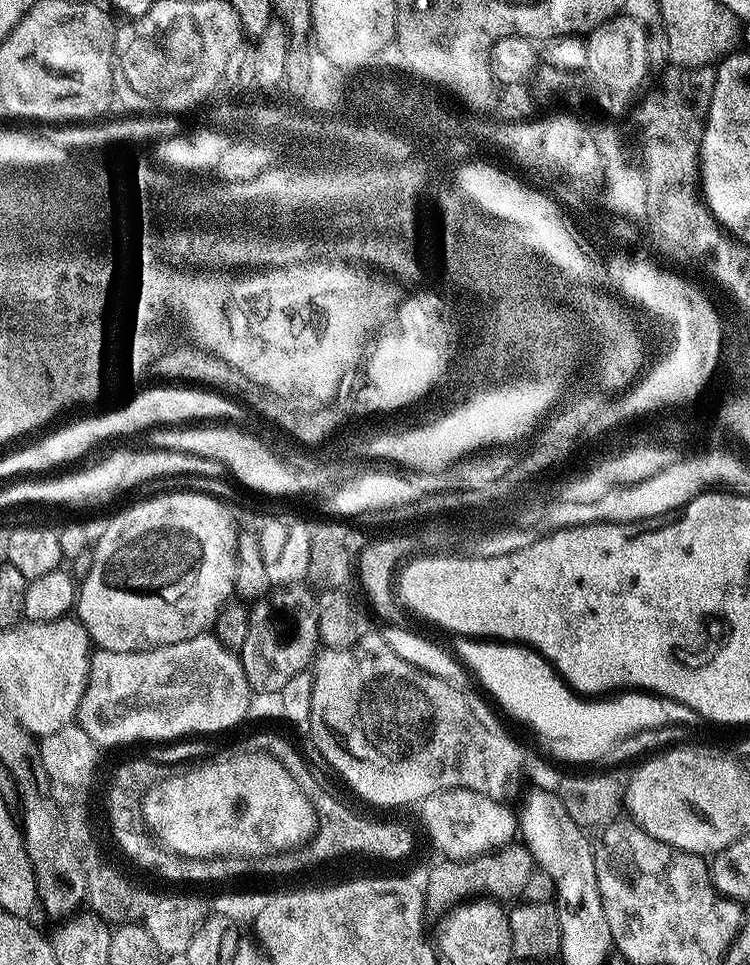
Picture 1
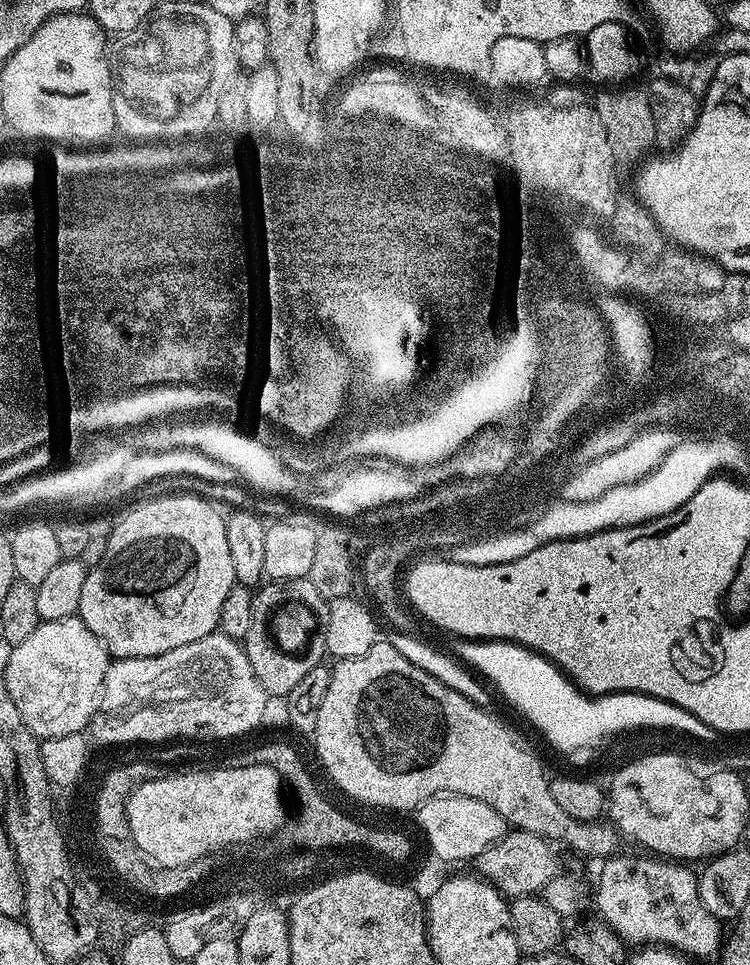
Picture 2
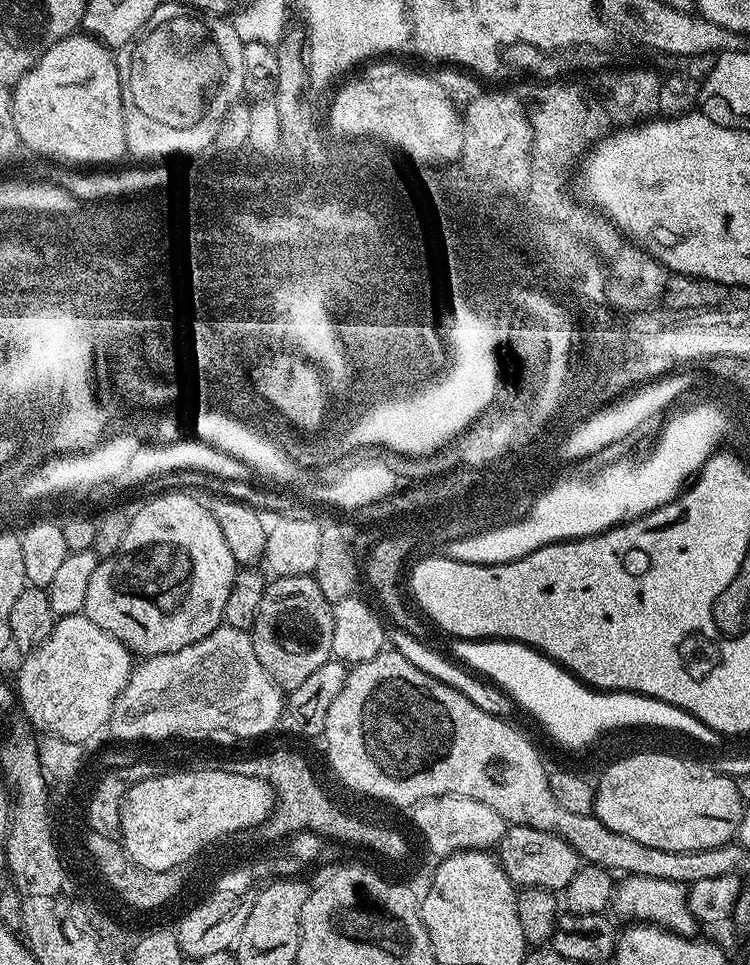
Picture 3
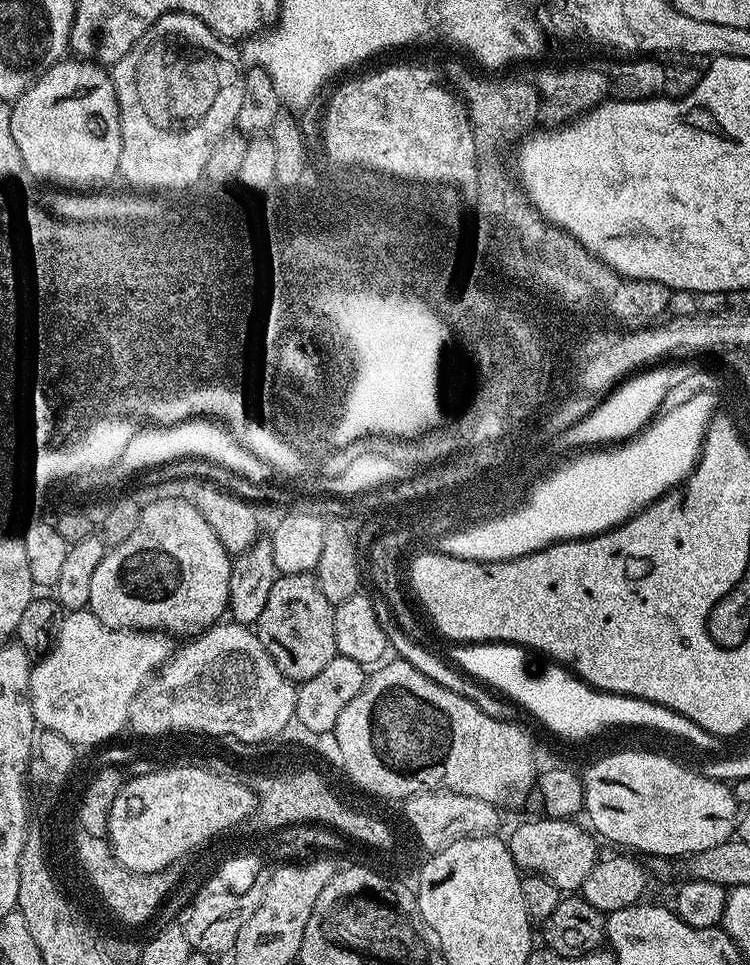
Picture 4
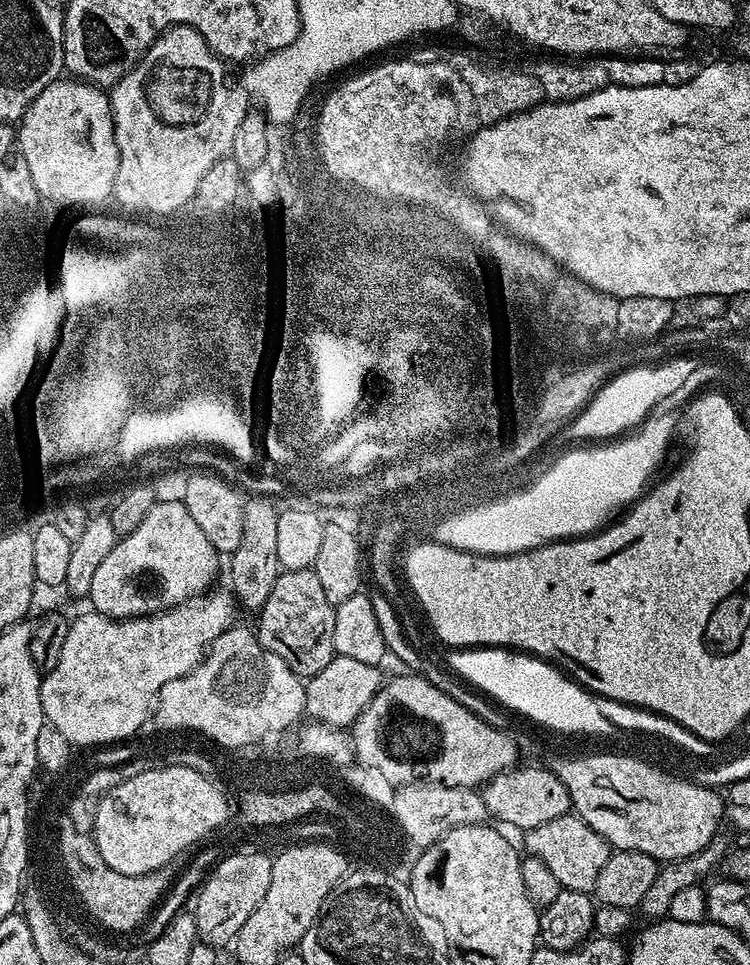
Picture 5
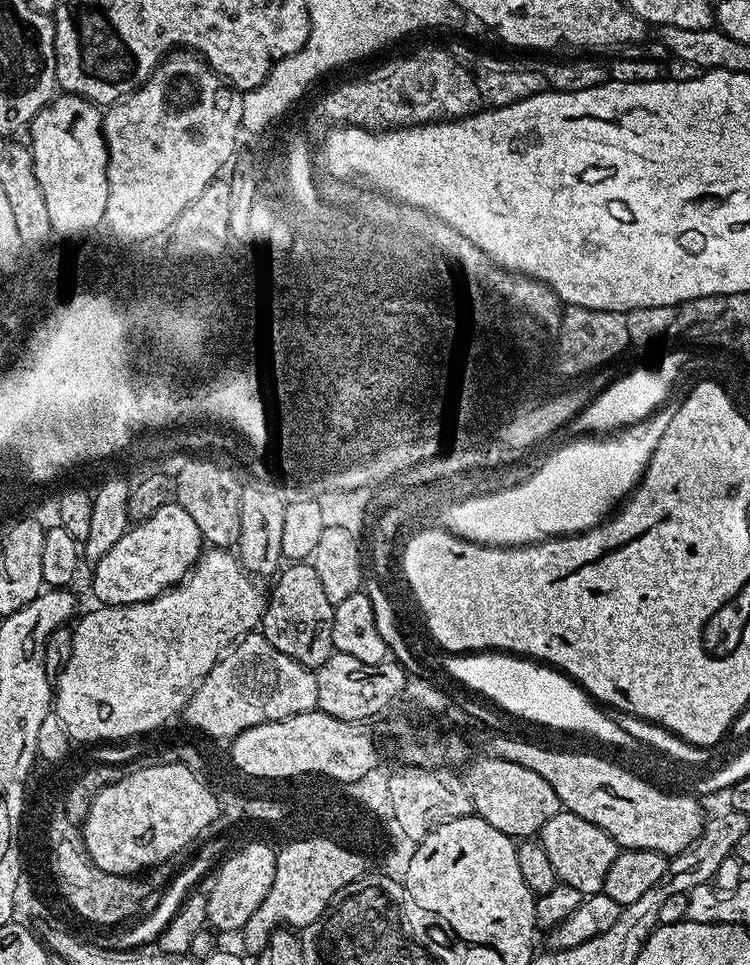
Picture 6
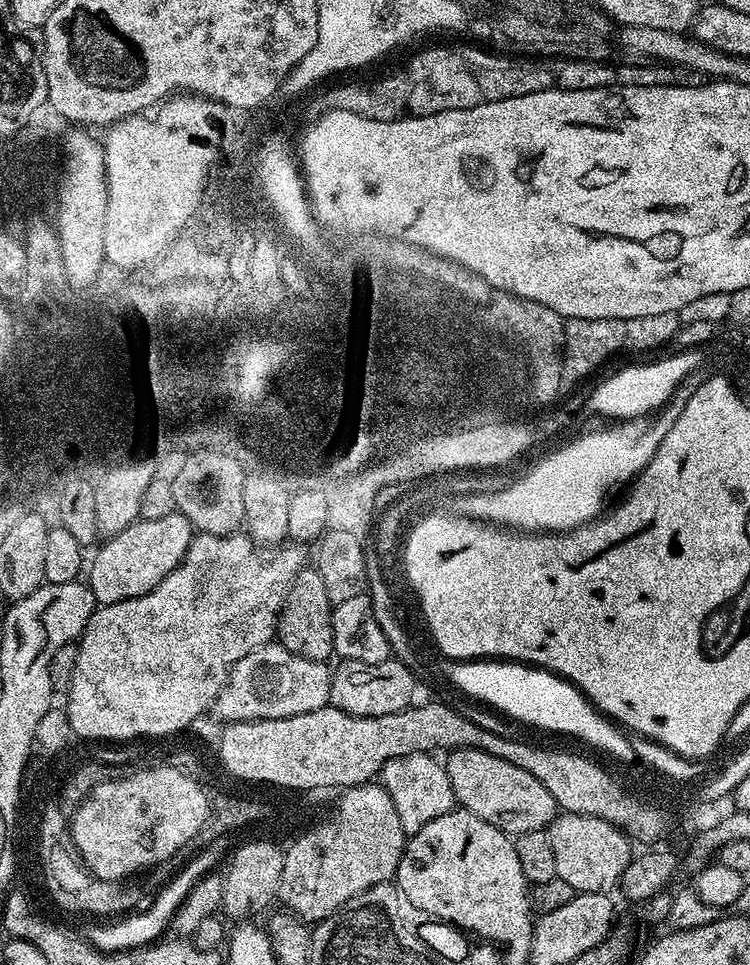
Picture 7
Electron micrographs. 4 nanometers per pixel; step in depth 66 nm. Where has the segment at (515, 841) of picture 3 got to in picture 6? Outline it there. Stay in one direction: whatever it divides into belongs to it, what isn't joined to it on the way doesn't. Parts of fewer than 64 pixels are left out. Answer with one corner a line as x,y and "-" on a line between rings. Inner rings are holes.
561,810
542,826
538,833
538,842
546,850
550,858
550,866
554,866
559,883
574,886
583,896
590,897
603,893
606,874
610,866
614,866
618,846
606,830
602,830
594,822
586,822
586,818
578,818
578,814

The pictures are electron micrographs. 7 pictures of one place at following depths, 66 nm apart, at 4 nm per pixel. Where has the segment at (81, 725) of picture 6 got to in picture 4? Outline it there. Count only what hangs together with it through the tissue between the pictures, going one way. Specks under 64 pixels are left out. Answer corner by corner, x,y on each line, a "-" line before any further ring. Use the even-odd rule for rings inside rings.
90,611
68,612
60,624
56,645
32,665
28,693
37,725
45,732
61,732
72,740
98,740
115,732
123,724
132,693
147,684
150,677
172,659
172,643
173,637
163,632
111,628

